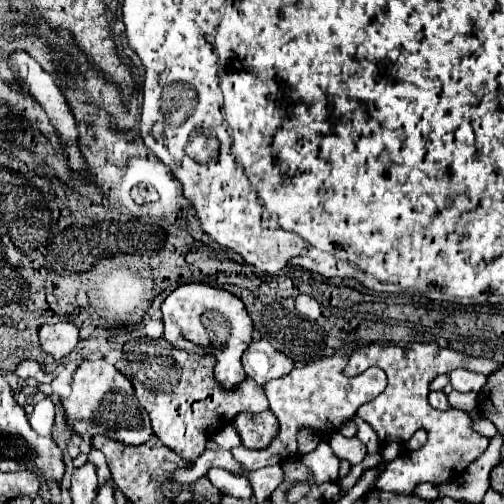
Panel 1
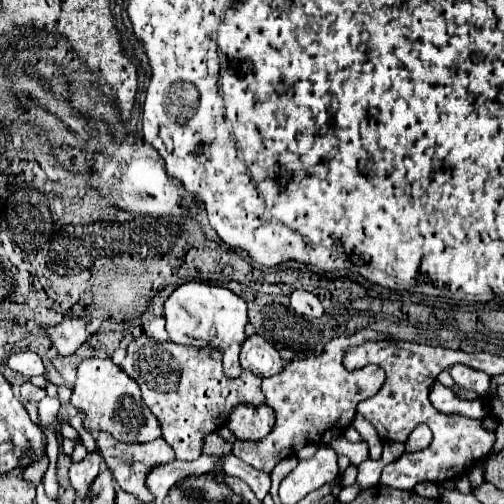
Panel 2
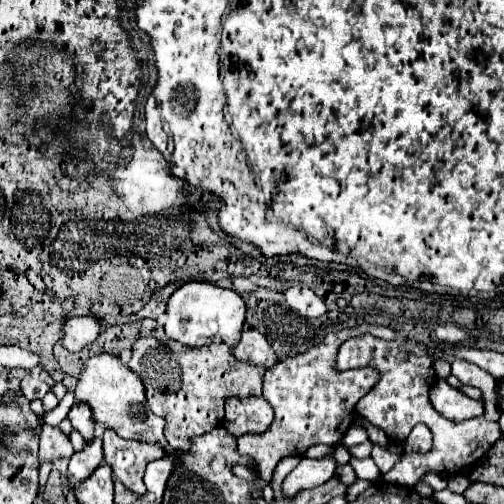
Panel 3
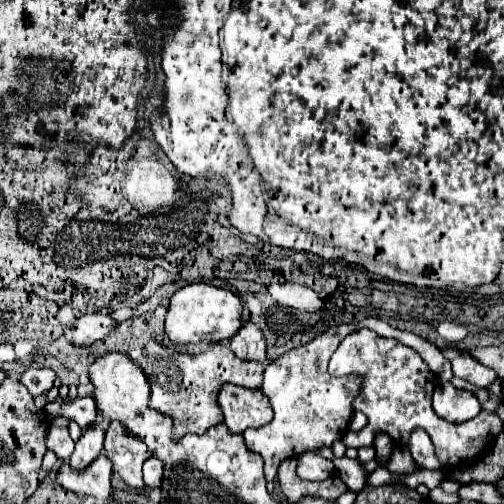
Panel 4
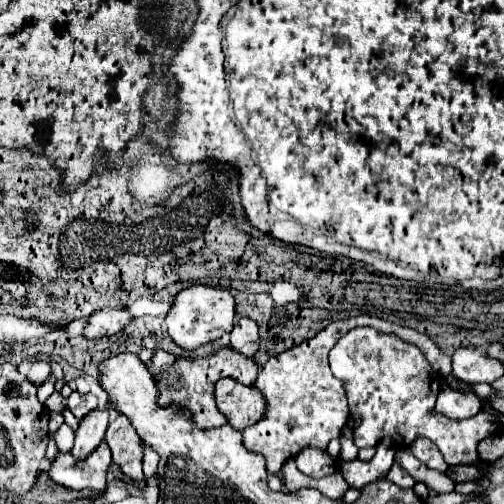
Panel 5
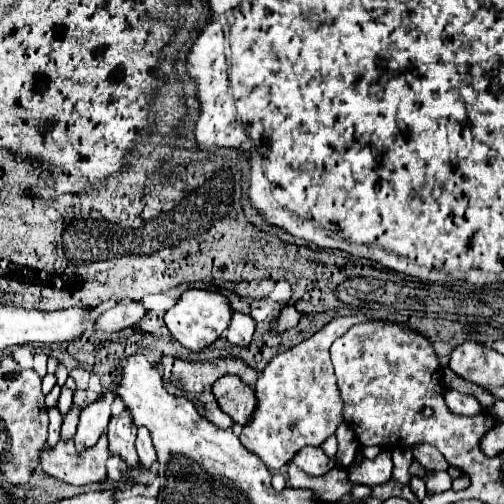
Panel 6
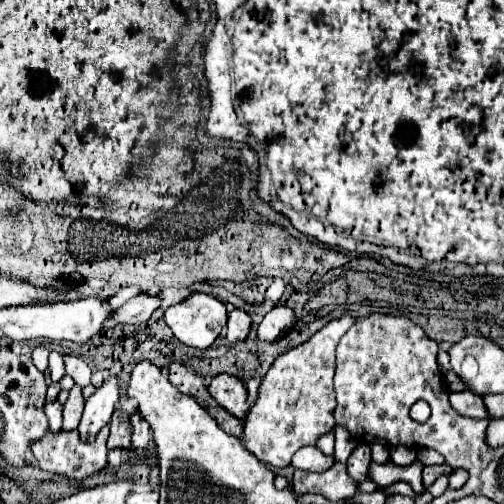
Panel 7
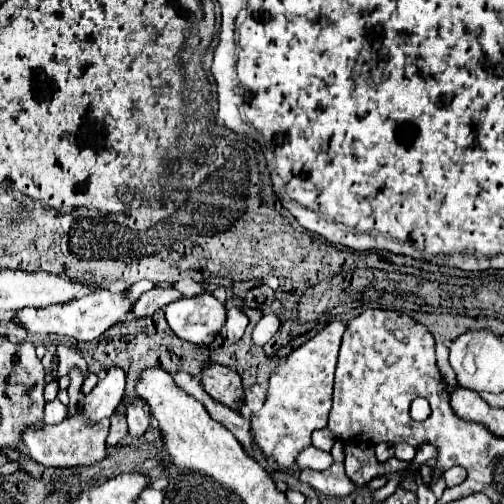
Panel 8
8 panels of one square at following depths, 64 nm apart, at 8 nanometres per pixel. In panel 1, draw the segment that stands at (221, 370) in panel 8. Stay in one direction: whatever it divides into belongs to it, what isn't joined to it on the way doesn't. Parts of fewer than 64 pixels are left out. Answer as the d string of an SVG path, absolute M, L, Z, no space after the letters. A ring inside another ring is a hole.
M270 410L262 412L262 414L242 412L232 420L232 424L240 432L242 444L246 448L266 448L268 444L272 444L272 440L276 438L276 432L280 428L276 416Z

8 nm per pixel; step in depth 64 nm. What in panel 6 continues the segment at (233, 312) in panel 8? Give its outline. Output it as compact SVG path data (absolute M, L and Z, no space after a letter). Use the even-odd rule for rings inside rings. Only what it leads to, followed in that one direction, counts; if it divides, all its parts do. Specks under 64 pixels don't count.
M234 312L230 328L228 328L228 342L240 348L248 348L252 342L254 330L256 330L256 322L250 316Z

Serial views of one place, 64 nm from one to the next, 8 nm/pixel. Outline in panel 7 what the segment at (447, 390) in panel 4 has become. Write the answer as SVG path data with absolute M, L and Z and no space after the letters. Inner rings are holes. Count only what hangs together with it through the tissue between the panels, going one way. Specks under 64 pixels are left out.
M464 390L464 392L452 392L450 394L450 404L452 408L462 414L462 416L472 416L472 418L484 418L484 402L482 396Z

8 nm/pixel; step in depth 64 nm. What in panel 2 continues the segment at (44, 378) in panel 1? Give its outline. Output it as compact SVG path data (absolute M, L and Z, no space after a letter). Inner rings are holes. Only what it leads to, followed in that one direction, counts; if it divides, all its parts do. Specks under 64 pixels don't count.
M14 352L10 358L8 358L8 366L22 374L22 376L44 376L46 378L46 372L44 372L44 364L40 360L40 356L34 352ZM36 362L36 364L34 364Z

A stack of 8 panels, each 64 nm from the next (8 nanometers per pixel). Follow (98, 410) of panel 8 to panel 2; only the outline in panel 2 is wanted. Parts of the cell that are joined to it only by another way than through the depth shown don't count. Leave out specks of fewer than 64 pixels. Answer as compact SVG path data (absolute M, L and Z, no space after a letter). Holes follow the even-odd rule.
M88 454L82 462L76 462L70 466L70 484L76 490L76 494L80 496L80 500L88 498L90 484L92 484L92 480L96 480L96 476L100 472L100 464L102 464L102 456Z

